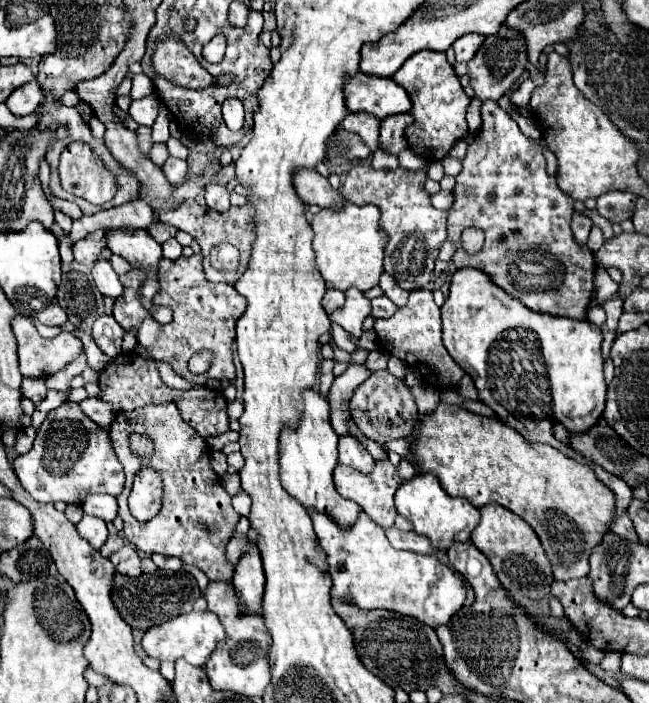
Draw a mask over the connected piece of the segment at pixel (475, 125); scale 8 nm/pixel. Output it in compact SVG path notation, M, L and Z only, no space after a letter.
M472 98L470 106L468 106L468 112L466 112L466 120L468 120L468 128L470 128L470 134L478 134L480 132L480 104L476 98Z

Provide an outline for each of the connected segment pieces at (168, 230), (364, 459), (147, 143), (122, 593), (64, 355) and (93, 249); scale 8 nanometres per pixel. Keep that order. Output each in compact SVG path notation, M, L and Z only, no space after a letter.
M158 222L158 224L154 224L152 228L148 228L148 232L150 232L150 236L158 242L158 244L162 244L164 240L168 240L168 238L172 238L178 230L174 228L174 226L168 226L168 224L162 224L162 222Z
M342 436L340 438L338 456L340 456L340 464L358 468L360 472L370 472L374 466L374 458L354 436Z
M140 126L140 128L136 130L136 134L138 134L140 150L144 152L145 156L149 156L150 148L152 148L152 144L154 144L154 142L152 142L152 136L150 136L150 128L146 128L146 126L142 128L142 126Z
M162 570L140 574L138 578L128 578L122 574L114 576L114 586L112 586L112 602L116 610L122 614L122 618L132 626L140 630L148 630L150 626L158 626L162 622L168 622L170 618L190 612L192 604L198 600L198 584L194 576L190 574L170 574L162 576Z
M16 316L12 320L12 330L18 340L22 376L48 378L66 368L82 350L82 342L70 332L62 332L52 340L42 338L26 316Z
M78 240L76 244L72 244L72 252L74 252L74 260L80 264L94 264L96 256L102 252L102 248L106 248L106 240Z

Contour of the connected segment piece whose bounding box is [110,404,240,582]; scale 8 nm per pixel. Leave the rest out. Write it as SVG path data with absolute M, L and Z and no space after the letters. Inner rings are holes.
M174 404L162 406L142 406L132 412L120 412L110 426L112 446L118 460L126 472L126 484L118 496L118 516L124 520L124 536L144 554L166 554L176 556L186 564L198 566L210 580L230 582L234 576L234 566L226 562L226 544L240 514L232 508L230 496L220 484L220 476L210 468L210 448L204 438L190 428ZM132 434L148 436L154 442L152 456L136 456L130 450L128 438ZM142 466L152 466L162 472L164 480L164 506L160 514L148 522L138 522L128 510L128 494L132 488L134 474Z

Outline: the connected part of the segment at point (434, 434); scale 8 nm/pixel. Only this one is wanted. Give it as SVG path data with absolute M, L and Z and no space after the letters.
M438 404L436 412L422 416L412 438L414 442L410 462L418 472L432 472L438 476L442 488L450 496L466 498L476 508L496 502L526 520L538 534L556 580L584 578L588 574L588 556L592 548L602 540L604 532L610 528L610 520L616 516L616 504L614 492L610 492L610 488L606 488L586 464L564 456L548 444L536 444L522 438L514 428L500 420L484 418L448 404Z

